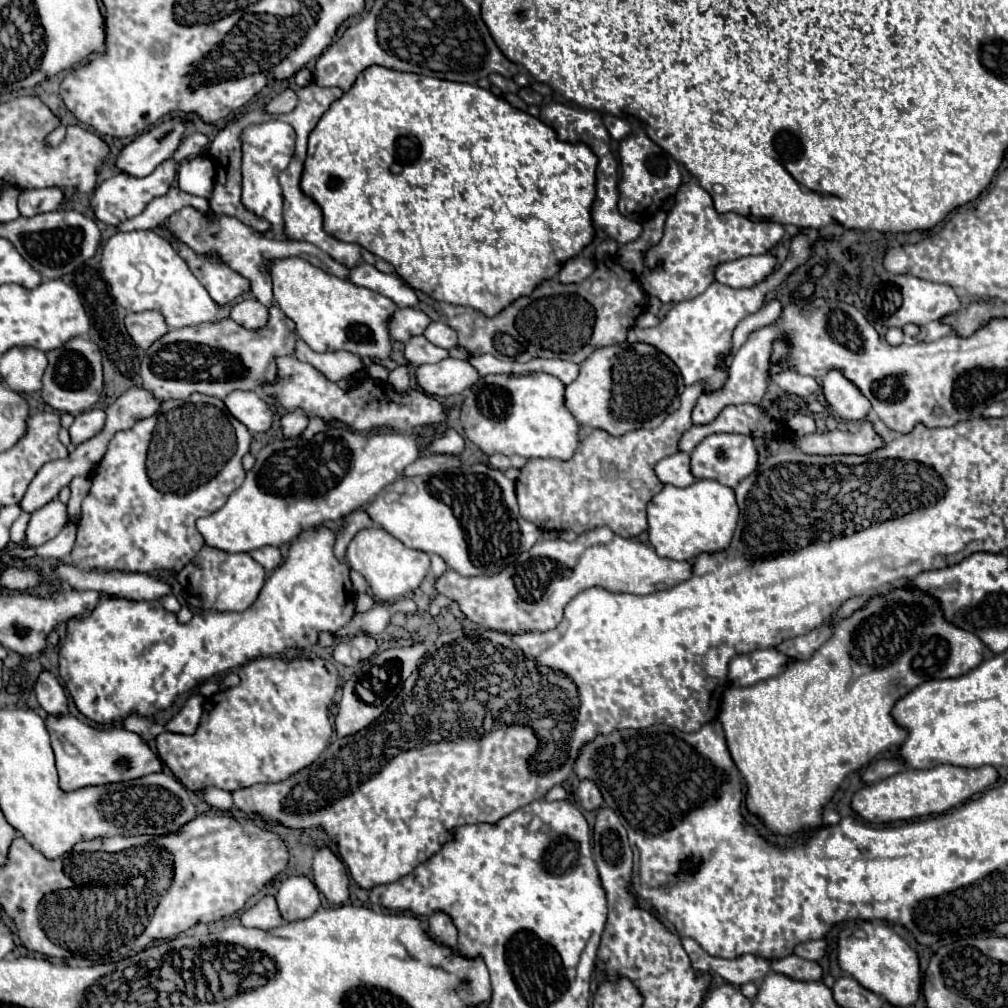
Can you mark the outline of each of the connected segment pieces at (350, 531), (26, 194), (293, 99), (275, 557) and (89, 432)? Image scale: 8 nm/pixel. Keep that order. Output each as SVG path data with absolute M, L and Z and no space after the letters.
M356 510L356 512L348 514L342 522L342 528L336 532L336 544L334 544L336 558L346 562L348 542L356 536L356 532L360 532L362 528L370 528L370 526L372 526L372 520L368 518L368 514L364 510Z
M58 188L24 190L18 198L18 210L22 216L36 216L56 210L60 202L62 202L62 192Z
M286 88L284 92L280 92L280 94L266 106L266 110L268 110L270 114L284 114L284 112L294 110L296 102L298 102L296 92L290 90L290 88Z
M274 546L258 548L258 550L250 552L250 556L252 556L258 564L262 564L268 572L274 570L274 568L282 562L282 552L280 552L280 548L274 548Z
M86 410L82 414L78 414L70 426L70 438L72 438L72 444L78 446L82 442L86 442L88 438L96 436L102 428L104 428L104 420L106 420L106 414L104 410Z

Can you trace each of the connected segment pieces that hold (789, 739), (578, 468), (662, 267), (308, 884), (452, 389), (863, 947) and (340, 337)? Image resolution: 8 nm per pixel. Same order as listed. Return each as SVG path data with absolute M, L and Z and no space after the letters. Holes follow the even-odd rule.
M896 584L896 586L888 586L884 590L874 592L868 598L868 602L864 604L864 608L860 608L852 616L840 620L834 626L834 634L812 654L812 658L808 658L808 660L796 660L796 662L788 664L786 670L780 676L762 680L762 682L758 682L754 686L728 688L724 692L724 700L722 700L722 708L720 708L720 722L722 722L724 732L726 732L726 742L728 742L728 750L732 754L732 760L738 766L738 770L742 772L742 776L746 780L746 786L748 786L748 798L746 798L748 810L754 812L754 814L758 814L766 822L766 826L772 832L776 832L776 834L794 834L798 830L810 832L810 830L818 828L822 824L822 810L824 810L824 806L828 804L828 800L832 798L832 794L838 790L838 786L846 778L846 774L848 772L849 774L859 772L872 758L876 758L878 754L882 754L888 748L900 746L906 740L906 736L908 736L906 728L898 726L894 722L894 718L892 718L892 708L894 708L896 700L900 700L910 690L914 690L916 686L920 686L922 682L926 682L930 678L944 680L944 678L956 678L956 676L966 674L968 670L976 668L982 662L982 650L984 650L984 644L982 644L982 640L976 634L966 632L966 630L962 630L962 628L946 622L946 618L942 614L942 608L940 608L940 602L934 596L926 594L924 590L912 588L908 584ZM916 650L918 650L918 676L916 676L916 668L914 668ZM854 666L864 666L864 670L868 670L868 672L854 674Z
M700 382L682 392L682 406L670 414L658 428L634 430L624 436L612 436L594 430L586 436L570 460L528 460L520 468L516 494L522 518L540 530L574 530L576 534L608 526L622 538L634 538L648 530L646 504L664 484L654 474L654 466L678 452L678 438L692 426L692 408L702 394Z
M688 182L676 192L676 202L668 212L662 240L646 250L644 272L638 280L650 296L660 298L664 304L686 302L696 298L688 296L688 292L702 294L714 282L716 266L750 254L764 254L782 238L782 234L784 226L778 222L752 222L734 212L716 212L712 196L698 182Z
M290 876L280 884L276 894L278 908L286 922L312 916L320 908L320 892L306 876Z
M446 358L436 364L422 364L416 368L418 388L430 396L462 394L478 380L478 372L468 360Z
M862 922L854 928L842 928L838 936L838 964L874 994L884 996L894 1006L910 1006L918 998L920 964L916 952L886 924Z
M302 258L272 260L270 276L274 282L276 304L288 318L296 322L298 336L314 352L346 350L376 362L390 358L392 336L388 322L398 308L390 298L326 274Z

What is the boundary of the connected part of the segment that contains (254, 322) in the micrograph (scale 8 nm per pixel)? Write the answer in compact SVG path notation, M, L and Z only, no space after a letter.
M248 298L230 308L230 318L248 330L258 330L268 322L268 308Z

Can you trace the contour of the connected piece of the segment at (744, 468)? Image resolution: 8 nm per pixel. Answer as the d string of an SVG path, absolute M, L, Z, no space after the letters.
M710 434L706 436L690 454L692 458L692 474L696 478L710 478L724 486L734 488L740 480L748 478L758 466L758 452L754 440L742 434Z

